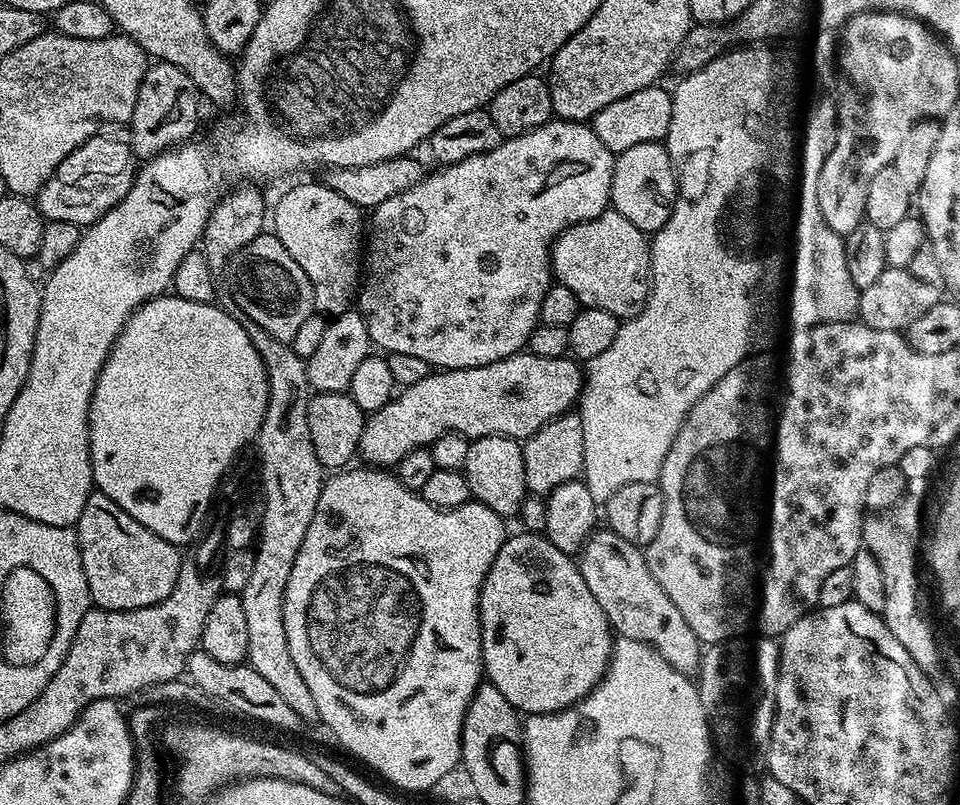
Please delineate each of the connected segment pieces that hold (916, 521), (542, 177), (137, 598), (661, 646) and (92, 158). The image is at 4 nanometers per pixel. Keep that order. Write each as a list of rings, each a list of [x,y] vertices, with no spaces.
[[[905,494],[900,503],[887,512],[865,515],[860,539],[866,551],[878,558],[878,566],[882,566],[882,579],[886,585],[886,606],[882,615],[886,626],[890,626],[890,634],[902,642],[906,654],[918,662],[920,669],[932,674],[936,667],[941,667],[942,648],[936,645],[936,636],[931,626],[920,617],[920,600],[916,597],[916,591],[920,588],[920,580],[916,577],[916,547],[920,544],[920,500],[912,495]]]
[[[553,118],[526,134],[501,139],[494,150],[437,167],[437,172],[429,171],[417,184],[410,186],[410,190],[402,190],[394,194],[394,198],[386,198],[386,202],[371,209],[370,227],[366,232],[366,255],[362,260],[362,283],[358,289],[358,311],[366,322],[373,345],[384,354],[397,352],[422,358],[422,362],[436,370],[486,366],[525,351],[530,334],[540,323],[542,298],[546,298],[546,290],[554,283],[552,245],[570,226],[583,220],[593,220],[598,218],[598,214],[609,211],[615,161],[616,156],[606,150],[606,145],[587,123]]]
[[[93,491],[86,498],[86,506],[82,506],[82,514],[75,524],[76,541],[80,547],[82,570],[86,574],[88,589],[92,595],[92,604],[106,610],[142,610],[146,606],[154,606],[162,602],[174,590],[174,582],[178,582],[178,570],[182,559],[181,549],[177,545],[166,542],[166,538],[158,538],[142,522],[130,518],[118,502],[110,502],[106,494]]]
[[[597,530],[580,549],[578,563],[586,586],[590,586],[590,594],[594,594],[598,606],[602,606],[608,625],[617,637],[651,644],[670,666],[685,674],[699,669],[701,642],[694,630],[690,630],[686,618],[682,618],[678,606],[670,602],[666,590],[662,590],[654,574],[650,574],[650,566],[646,566],[646,558],[637,545],[618,538],[613,532]]]
[[[104,135],[92,136],[75,148],[59,163],[56,174],[40,188],[36,205],[45,221],[71,222],[85,228],[105,216],[129,193],[138,171],[131,143]]]

